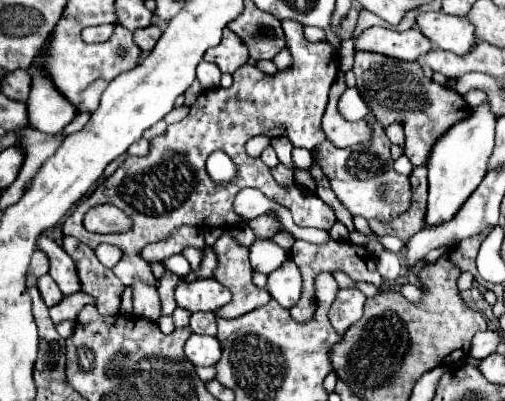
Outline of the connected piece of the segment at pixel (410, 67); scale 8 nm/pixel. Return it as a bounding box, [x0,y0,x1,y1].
[352,52,470,166]

